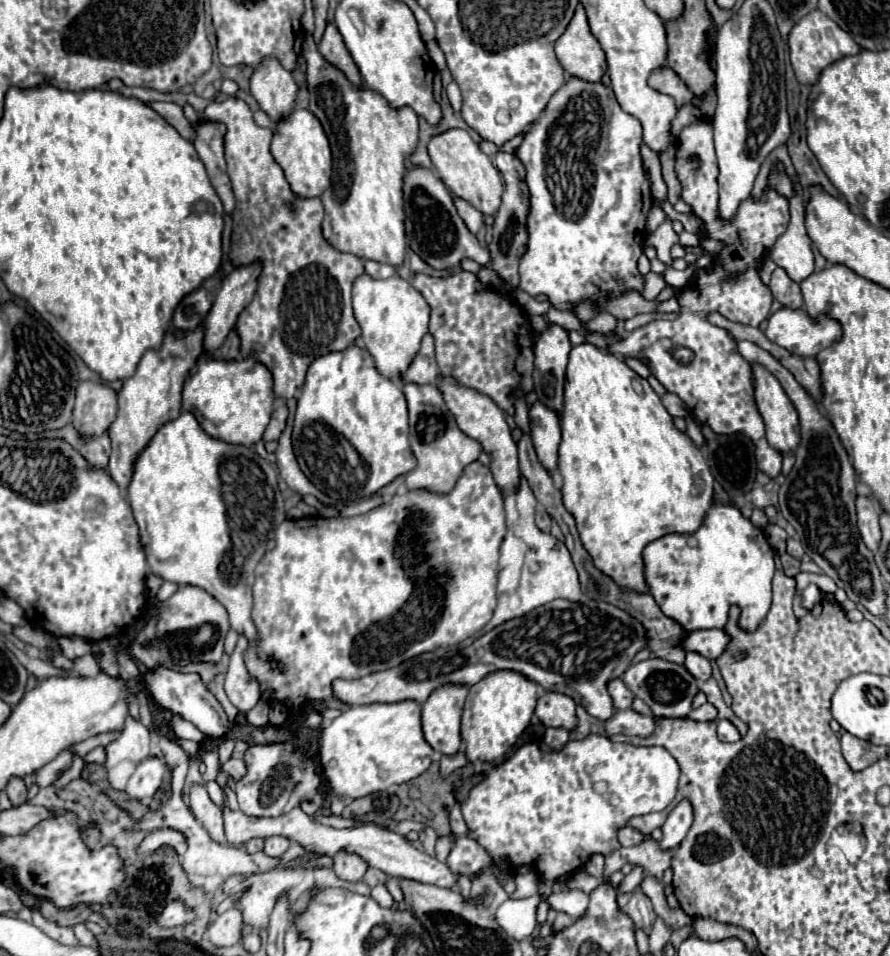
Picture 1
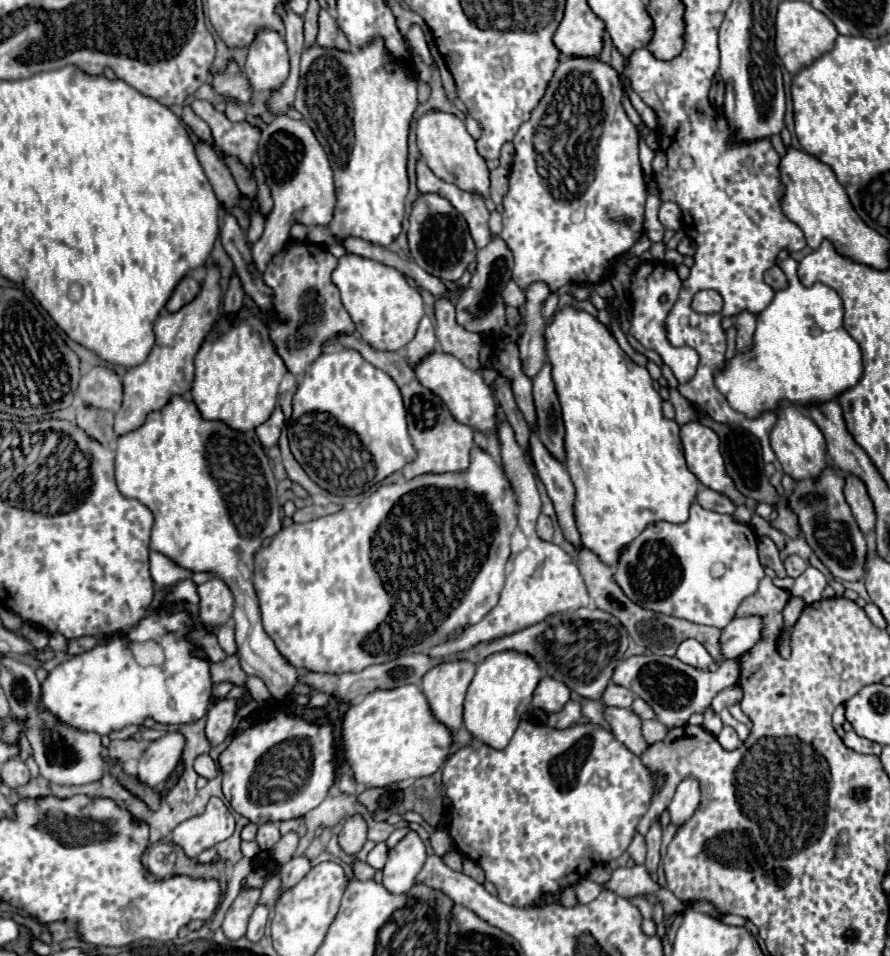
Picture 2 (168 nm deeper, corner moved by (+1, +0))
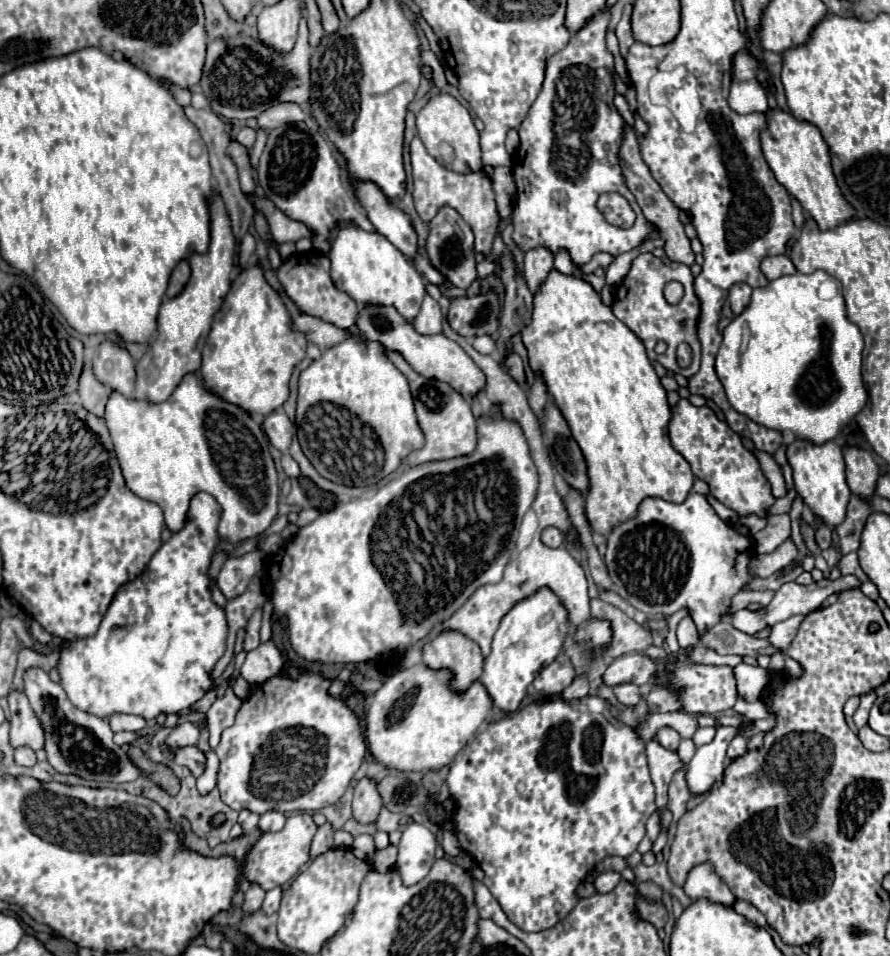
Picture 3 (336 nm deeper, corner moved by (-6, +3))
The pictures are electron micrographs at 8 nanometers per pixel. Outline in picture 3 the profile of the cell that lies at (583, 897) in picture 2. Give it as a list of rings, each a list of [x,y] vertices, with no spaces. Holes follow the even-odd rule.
[[[603,872],[603,874],[599,874],[597,880],[595,880],[595,888],[597,888],[597,892],[601,892],[601,894],[611,892],[611,890],[619,884],[619,880],[621,880],[621,874],[619,874],[619,872]]]

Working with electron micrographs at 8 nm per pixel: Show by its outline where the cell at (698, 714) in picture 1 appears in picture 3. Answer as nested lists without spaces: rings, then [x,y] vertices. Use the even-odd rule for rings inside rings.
[[[743,662],[736,665],[733,671],[739,696],[745,696],[749,702],[759,699],[771,679],[767,669]]]

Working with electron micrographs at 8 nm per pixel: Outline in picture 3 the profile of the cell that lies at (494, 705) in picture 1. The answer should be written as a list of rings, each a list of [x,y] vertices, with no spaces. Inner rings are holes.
[[[545,586],[531,594],[531,598],[523,598],[523,602],[517,602],[503,616],[499,630],[495,632],[493,638],[491,654],[485,658],[481,674],[481,682],[485,684],[495,706],[499,706],[505,712],[515,712],[519,708],[535,674],[541,668],[549,666],[559,656],[565,640],[561,626],[567,622],[569,622],[567,608],[559,602],[557,594],[553,594]]]

